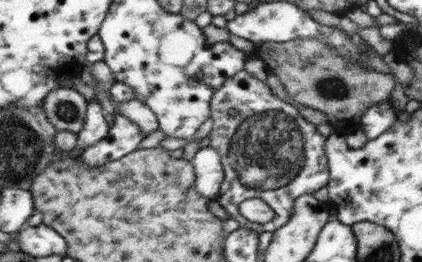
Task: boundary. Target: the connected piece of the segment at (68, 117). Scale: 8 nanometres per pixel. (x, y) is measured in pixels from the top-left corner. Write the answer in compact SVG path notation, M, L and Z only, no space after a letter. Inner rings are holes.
M59 87L47 94L47 98L42 101L42 107L46 112L46 117L49 122L59 131L71 131L79 134L84 127L86 117L87 101L85 97L72 88Z

